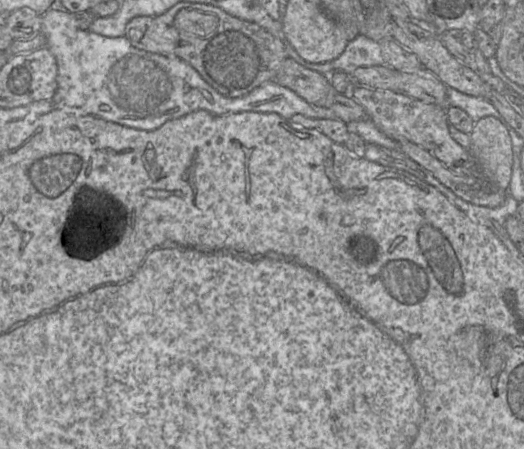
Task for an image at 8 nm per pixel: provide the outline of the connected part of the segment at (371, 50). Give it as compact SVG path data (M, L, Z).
M358 34L353 40L348 42L339 57L325 63L310 63L296 52L285 37L283 42L289 58L294 59L305 68L324 75L330 75L334 71L350 73L358 67L385 64L381 54L380 43L361 34Z

